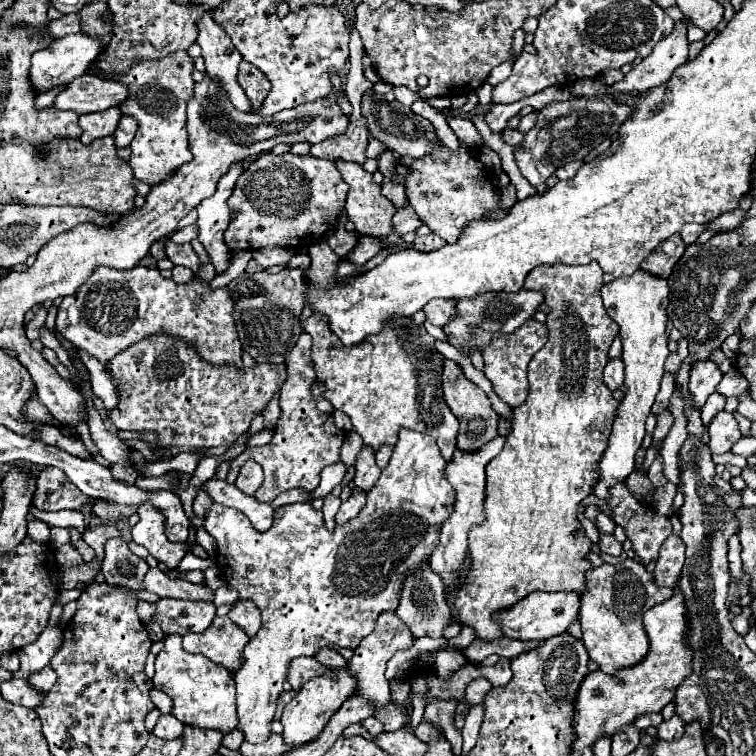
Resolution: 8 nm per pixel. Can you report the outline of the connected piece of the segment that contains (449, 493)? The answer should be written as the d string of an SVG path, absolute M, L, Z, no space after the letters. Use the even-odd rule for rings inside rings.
M400 431L400 439L398 439L398 445L394 447L394 453L392 453L392 459L388 463L388 467L382 471L378 483L368 491L368 499L366 499L366 505L364 509L354 517L350 519L348 523L344 525L338 525L336 531L328 531L324 527L324 519L322 519L322 511L316 511L310 503L292 503L292 505L284 505L284 507L278 507L274 511L274 525L260 533L256 531L252 525L250 525L250 519L238 511L238 509L230 509L226 505L218 505L214 503L210 513L206 515L206 521L204 521L204 527L206 531L216 539L216 565L218 569L222 571L224 579L228 585L232 585L236 591L238 591L238 597L240 599L252 599L260 613L262 613L262 627L258 629L258 633L248 641L244 653L242 653L242 669L238 673L234 673L234 681L236 681L236 691L238 691L238 731L244 733L244 741L248 743L262 743L270 737L270 723L274 719L274 713L276 713L276 699L278 695L282 693L282 683L286 681L286 673L288 673L288 663L290 659L294 657L300 657L300 655L316 655L318 649L322 647L330 647L330 645L340 645L340 647L348 647L348 649L354 649L366 635L372 633L374 629L374 623L378 619L380 613L384 611L394 611L400 603L400 589L402 589L402 581L406 577L406 573L410 573L410 569L418 569L418 565L426 565L426 569L430 569L430 553L434 551L434 545L438 545L438 529L442 525L442 521L454 511L454 489L452 485L446 481L444 477L444 459L440 455L440 449L436 445L436 441L426 435L426 433L418 433L418 431Z

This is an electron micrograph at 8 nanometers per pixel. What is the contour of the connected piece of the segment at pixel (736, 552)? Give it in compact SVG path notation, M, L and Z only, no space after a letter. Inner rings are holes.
M732 535L728 541L728 561L730 561L730 575L734 579L742 579L742 559L740 559L740 551L742 547L738 545L738 535Z

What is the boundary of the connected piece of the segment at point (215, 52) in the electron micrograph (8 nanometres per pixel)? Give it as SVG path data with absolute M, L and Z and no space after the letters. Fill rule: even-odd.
M208 9L204 11L202 19L198 21L198 31L200 35L196 43L202 47L202 57L206 61L206 75L210 75L210 79L218 85L218 89L230 99L234 109L252 113L250 99L236 81L238 63L242 61L242 55L236 51L224 29L212 21L212 11Z

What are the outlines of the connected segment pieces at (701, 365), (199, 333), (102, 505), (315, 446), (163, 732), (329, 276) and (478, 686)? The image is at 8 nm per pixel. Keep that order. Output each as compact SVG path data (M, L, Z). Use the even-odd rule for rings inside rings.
M698 361L692 365L690 383L688 389L694 397L696 405L704 405L706 397L716 389L716 385L722 381L722 371L712 361Z
M142 265L126 271L98 267L74 295L62 299L56 327L80 351L86 351L104 367L136 341L164 333L176 339L190 339L204 361L230 365L240 371L242 345L236 335L232 307L234 301L228 287L212 291L206 283L196 279L186 285L176 285L172 279L164 279L158 269Z
M96 501L94 505L94 513L102 519L102 521L116 521L118 517L130 517L132 513L136 513L137 508L134 511L130 507L122 507L122 505L114 505L114 503L108 503L108 501Z
M302 333L300 339L298 339L298 343L294 345L294 349L292 349L292 351L288 353L288 357L286 357L286 373L288 373L288 377L286 377L286 381L284 381L284 385L282 385L282 389L280 389L280 419L278 419L278 423L276 423L276 427L274 427L274 437L272 437L272 441L270 441L268 445L262 445L262 447L246 449L242 455L238 455L238 457L232 461L230 471L228 471L228 477L226 477L226 481L234 483L236 477L238 477L240 467L242 467L248 459L254 459L256 463L260 463L262 469L264 469L264 481L262 481L260 489L254 493L254 497L256 497L258 501L262 501L262 503L264 503L264 501L274 501L282 491L288 491L288 489L292 489L292 487L302 487L302 489L306 489L306 491L316 489L318 483L320 483L320 471L322 471L326 465L332 465L332 463L340 461L340 447L342 447L342 441L346 439L346 433L334 425L334 417L332 417L330 413L318 411L318 409L316 409L316 403L312 401L310 385L312 385L316 373L314 373L314 363L312 363L312 359L310 359L310 345L312 345L312 337L310 337L308 333Z
M162 715L160 721L156 723L152 735L160 737L160 739L176 739L182 735L182 729L184 729L182 721L178 721L174 715Z
M326 241L314 243L308 249L308 255L312 259L310 269L308 269L308 279L318 281L328 287L328 283L332 283L336 279L336 265L338 265L340 257L328 247Z
M484 677L474 679L474 681L470 683L470 687L466 689L466 701L468 701L470 705L478 705L490 689L492 689L492 685L490 685L488 679L484 679Z

